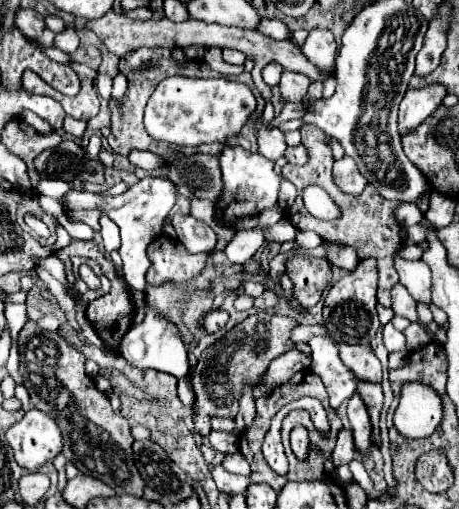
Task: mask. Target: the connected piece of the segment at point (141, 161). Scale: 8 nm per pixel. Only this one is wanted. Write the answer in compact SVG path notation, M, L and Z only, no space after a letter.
M129 151L129 161L135 165L135 167L139 167L139 169L145 169L145 171L153 171L153 169L159 169L159 167L163 167L165 165L165 159L163 157L159 157L159 155L155 155L155 153L151 153L150 151Z

